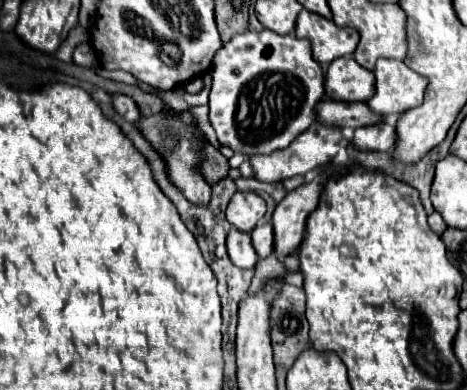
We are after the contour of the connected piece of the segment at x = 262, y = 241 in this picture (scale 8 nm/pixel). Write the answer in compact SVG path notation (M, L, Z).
M260 224L252 230L252 246L260 258L266 258L274 252L274 228L272 224Z

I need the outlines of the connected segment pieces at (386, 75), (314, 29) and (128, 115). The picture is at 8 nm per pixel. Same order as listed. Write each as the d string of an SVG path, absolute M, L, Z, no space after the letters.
M380 58L374 68L376 92L368 106L382 116L398 116L422 104L426 78L412 72L402 60Z
M306 10L298 16L296 36L312 42L314 58L324 66L340 56L354 54L358 46L358 32L354 28L340 28L332 20Z
M114 94L112 96L112 104L114 104L114 110L124 118L124 120L128 120L128 122L138 122L138 118L140 118L140 112L138 112L138 106L136 106L136 102L132 100L132 98L128 98L128 96L124 96L124 94Z

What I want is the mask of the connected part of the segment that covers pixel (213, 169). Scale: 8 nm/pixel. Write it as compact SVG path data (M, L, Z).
M204 142L204 152L206 152L206 160L202 162L202 174L204 174L206 182L212 186L212 184L216 184L216 180L228 176L230 166L228 166L228 160L216 148L212 148L208 142Z

